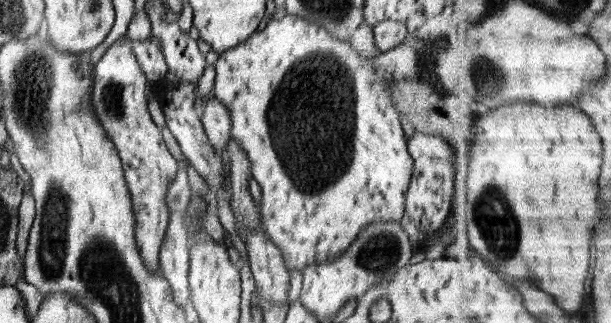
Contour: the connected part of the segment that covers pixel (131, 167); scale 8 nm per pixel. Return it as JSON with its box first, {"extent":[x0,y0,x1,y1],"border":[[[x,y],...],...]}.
{"extent":[91,33,178,274],"border":[[[127,33],[118,37],[97,62],[91,86],[91,103],[107,136],[118,150],[124,181],[133,203],[134,230],[140,255],[149,272],[158,274],[159,251],[170,219],[165,197],[176,179],[178,161],[170,154],[161,129],[154,124],[148,112],[146,98],[150,81],[127,42],[130,40]]]}

